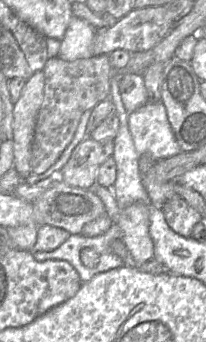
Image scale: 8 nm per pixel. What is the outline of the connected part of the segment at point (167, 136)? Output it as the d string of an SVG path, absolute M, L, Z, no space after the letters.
M148 101L129 114L129 130L139 156L148 155L154 160L169 158L182 152L168 120L166 107L162 102Z

